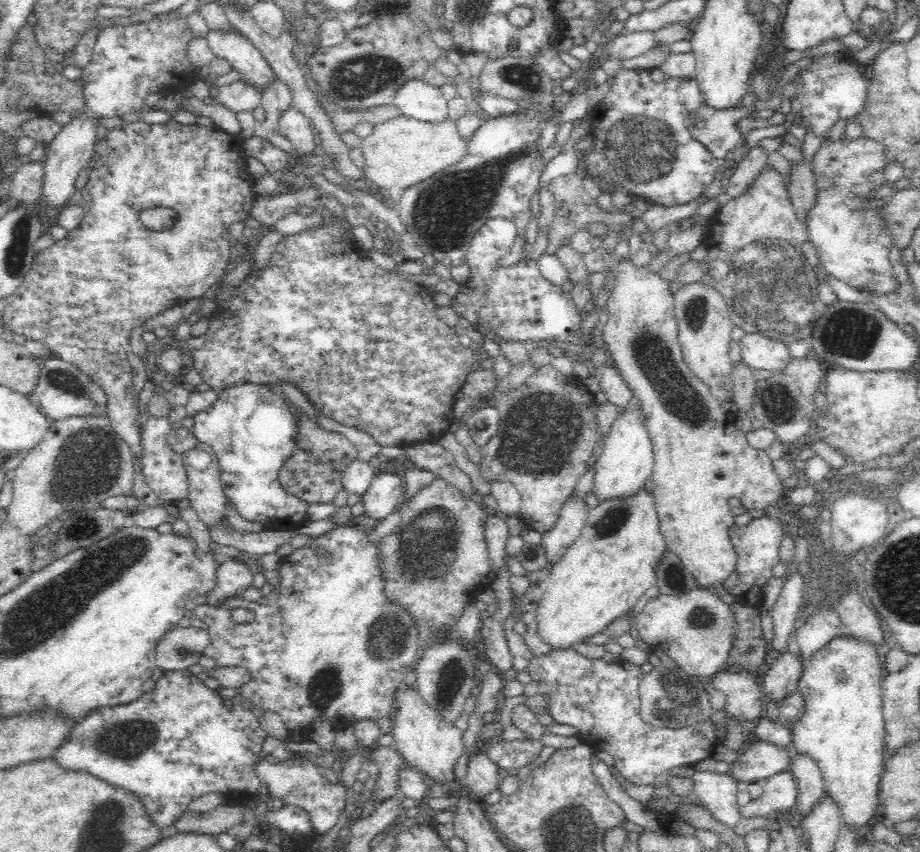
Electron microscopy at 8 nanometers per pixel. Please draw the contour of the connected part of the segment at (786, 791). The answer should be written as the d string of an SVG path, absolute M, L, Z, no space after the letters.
M790 770L780 772L770 776L763 783L764 795L758 800L750 800L746 804L737 806L739 820L748 820L748 818L765 818L773 816L774 810L780 813L790 810L796 800L796 785L794 777Z

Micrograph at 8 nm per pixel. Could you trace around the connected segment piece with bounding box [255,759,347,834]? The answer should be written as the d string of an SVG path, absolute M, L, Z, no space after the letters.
M265 759L255 765L258 778L268 785L270 795L284 800L285 803L300 805L310 812L310 819L316 832L326 833L337 823L338 815L346 799L346 787L342 783L330 784L321 775L320 767L309 760L288 760L278 764L270 764Z

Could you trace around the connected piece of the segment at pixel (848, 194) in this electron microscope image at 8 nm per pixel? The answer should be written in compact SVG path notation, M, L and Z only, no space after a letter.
M858 138L854 142L842 144L841 139L836 142L822 142L822 147L818 150L814 158L814 178L818 187L818 202L808 214L808 239L815 248L816 256L819 258L823 275L830 275L834 280L846 282L850 288L869 294L869 296L890 296L898 294L902 281L898 279L894 265L889 254L892 252L890 239L881 231L881 222L875 216L875 210L862 208L862 204L867 201L860 199L858 195L868 196L883 183L883 169L886 163L882 161L881 148L871 140Z

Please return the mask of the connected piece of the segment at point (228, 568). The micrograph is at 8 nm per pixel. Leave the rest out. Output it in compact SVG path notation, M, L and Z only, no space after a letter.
M222 559L214 574L214 588L206 591L204 604L222 606L225 599L240 597L250 586L253 586L253 574L244 563Z

